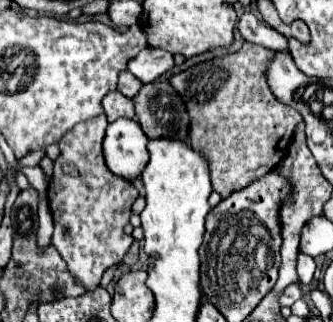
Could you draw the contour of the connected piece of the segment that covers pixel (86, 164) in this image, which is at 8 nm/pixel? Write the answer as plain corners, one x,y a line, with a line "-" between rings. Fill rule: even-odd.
97,115
89,121
77,123
67,135
63,135
63,139
59,141
61,155
55,159
55,167
53,167
53,175
51,175
51,183
49,183
49,191
47,191
49,209
51,209
51,215
53,215
53,223
55,223
51,245
59,251
59,255
67,263
67,269
69,269
71,277
81,287
87,287
87,291
99,287
99,281
101,281
105,269
109,269
113,265
119,265
123,261
127,249
131,247
133,237
125,235
123,227
125,227
125,223
129,223
131,205
139,195
139,191
133,183
129,183
123,177
113,175
109,171
109,167
105,165
101,145
103,145
107,125
109,125
107,117

